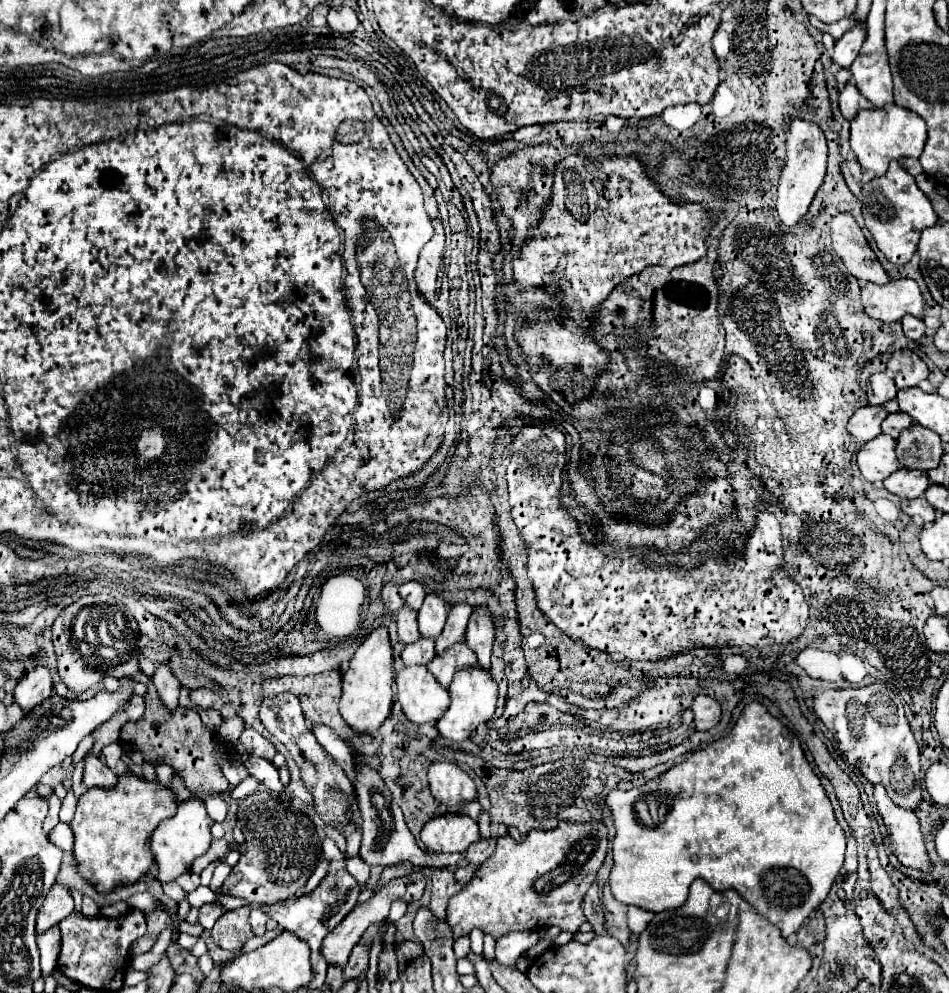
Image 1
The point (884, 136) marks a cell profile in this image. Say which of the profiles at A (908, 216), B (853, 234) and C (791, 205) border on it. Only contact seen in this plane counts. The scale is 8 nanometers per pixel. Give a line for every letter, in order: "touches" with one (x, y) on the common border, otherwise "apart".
A: touches (900, 165)
B: apart
C: apart

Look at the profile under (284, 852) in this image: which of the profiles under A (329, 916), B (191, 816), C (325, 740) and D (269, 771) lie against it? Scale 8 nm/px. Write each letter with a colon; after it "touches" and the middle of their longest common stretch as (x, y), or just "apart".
A: touches (280, 901)
B: apart
C: apart
D: touches (276, 792)

